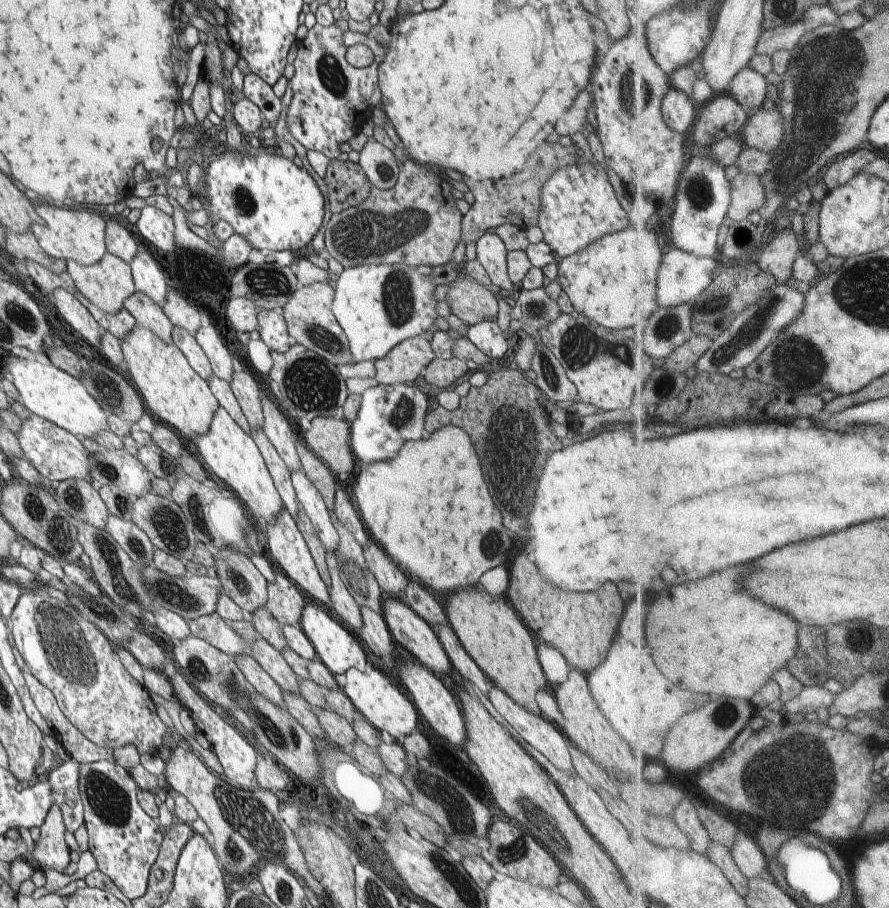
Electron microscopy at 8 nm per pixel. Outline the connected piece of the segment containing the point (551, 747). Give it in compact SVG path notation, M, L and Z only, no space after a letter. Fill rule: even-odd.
M496 685L492 686L486 695L490 699L490 702L492 702L492 706L498 711L498 714L500 714L531 747L546 756L546 758L560 770L565 770L569 773L574 772L569 753L568 739L562 735L562 732L558 731L558 728L554 727L554 724L542 714L537 715L528 709L522 708L522 706L514 702L508 694Z

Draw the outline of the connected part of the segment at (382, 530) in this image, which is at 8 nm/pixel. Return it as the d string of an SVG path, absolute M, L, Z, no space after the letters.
M449 424L428 437L406 441L391 459L371 462L356 474L358 476L354 478L358 480L349 491L361 521L372 540L397 562L408 578L422 582L436 592L449 593L478 586L479 578L485 572L506 563L504 560L514 544L514 533L502 524L473 440L462 427Z

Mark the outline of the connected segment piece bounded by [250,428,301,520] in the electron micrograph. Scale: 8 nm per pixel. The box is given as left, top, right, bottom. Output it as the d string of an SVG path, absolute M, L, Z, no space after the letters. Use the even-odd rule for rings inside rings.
M252 429L250 436L254 439L256 446L260 449L262 458L268 467L272 480L274 481L276 490L281 496L283 506L293 516L294 520L299 513L301 504L297 499L292 481L291 472L287 464L282 460L280 454L270 439L264 434L263 429Z

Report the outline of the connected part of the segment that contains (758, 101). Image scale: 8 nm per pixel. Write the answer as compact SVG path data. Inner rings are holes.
M752 65L743 70L732 82L730 94L749 109L759 111L768 100L770 82L765 74L759 73Z

